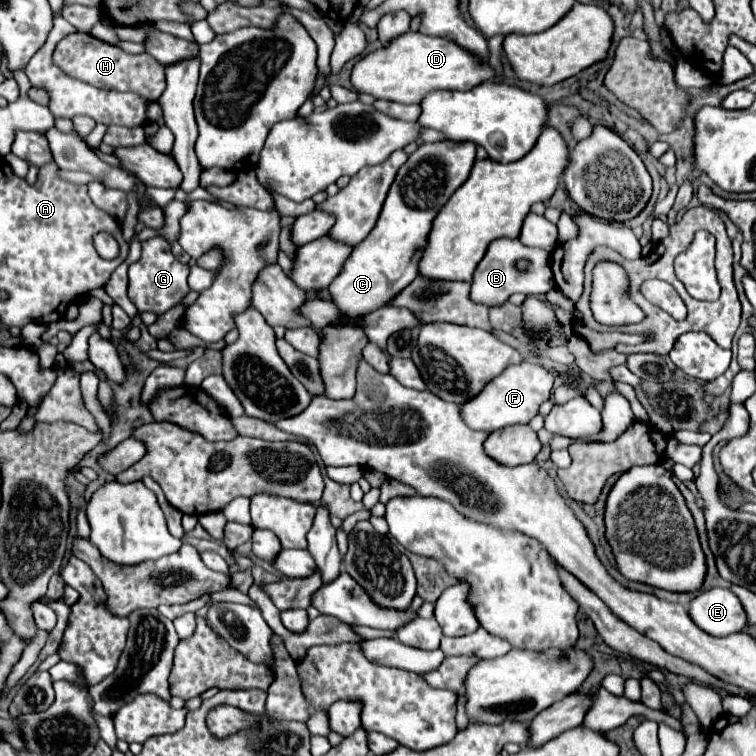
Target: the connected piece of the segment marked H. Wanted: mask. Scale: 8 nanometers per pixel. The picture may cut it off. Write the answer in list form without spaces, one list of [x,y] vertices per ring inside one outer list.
[[[72,33],[56,45],[54,65],[58,65],[66,75],[90,83],[100,89],[116,89],[116,91],[132,91],[148,101],[156,101],[166,89],[164,67],[148,53],[130,55],[116,45],[108,45],[88,33]]]

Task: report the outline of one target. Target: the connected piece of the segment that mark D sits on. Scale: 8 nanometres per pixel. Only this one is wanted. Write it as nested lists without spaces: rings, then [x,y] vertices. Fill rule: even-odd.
[[[408,31],[392,39],[388,45],[370,51],[354,65],[350,75],[350,83],[358,93],[368,93],[374,99],[396,103],[418,103],[426,93],[434,89],[468,91],[490,79],[494,79],[494,71],[488,63],[478,61],[448,39],[428,37],[418,31]]]

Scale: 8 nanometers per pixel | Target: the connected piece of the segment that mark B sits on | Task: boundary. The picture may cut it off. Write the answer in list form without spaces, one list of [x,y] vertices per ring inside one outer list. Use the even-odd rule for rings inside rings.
[[[496,239],[494,243],[490,243],[484,259],[478,263],[474,271],[470,297],[472,301],[492,307],[492,305],[504,303],[512,293],[542,295],[542,293],[548,293],[552,287],[554,287],[554,281],[552,281],[552,271],[550,271],[550,253],[536,247],[526,247],[522,245],[520,239]],[[520,259],[528,261],[528,267],[524,271],[516,267]]]

